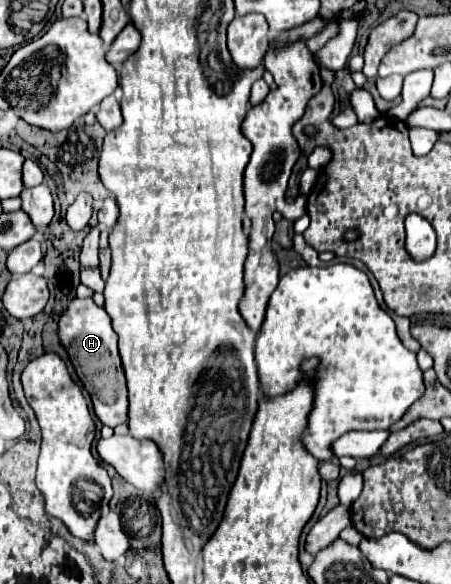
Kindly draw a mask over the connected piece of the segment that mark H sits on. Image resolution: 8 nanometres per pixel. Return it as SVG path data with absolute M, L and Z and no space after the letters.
M74 298L58 322L58 334L68 350L70 360L74 362L76 374L82 376L82 384L88 390L98 420L110 428L128 422L128 390L118 356L116 334L110 326L110 316L104 308L98 308L92 298L78 300Z

